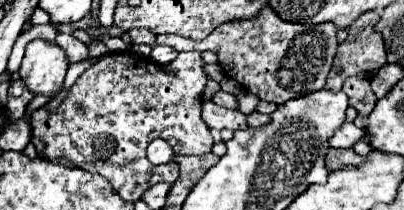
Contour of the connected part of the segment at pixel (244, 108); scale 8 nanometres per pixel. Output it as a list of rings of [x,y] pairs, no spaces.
[[[241,92],[237,96],[237,100],[239,100],[239,110],[243,114],[251,114],[255,110],[255,106],[259,104],[259,98],[255,94],[251,94],[251,92]]]

